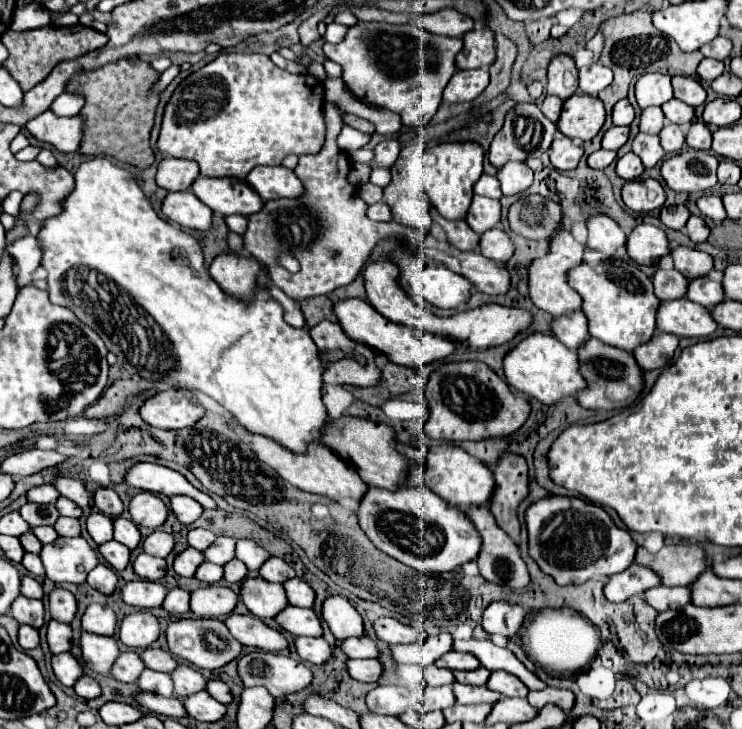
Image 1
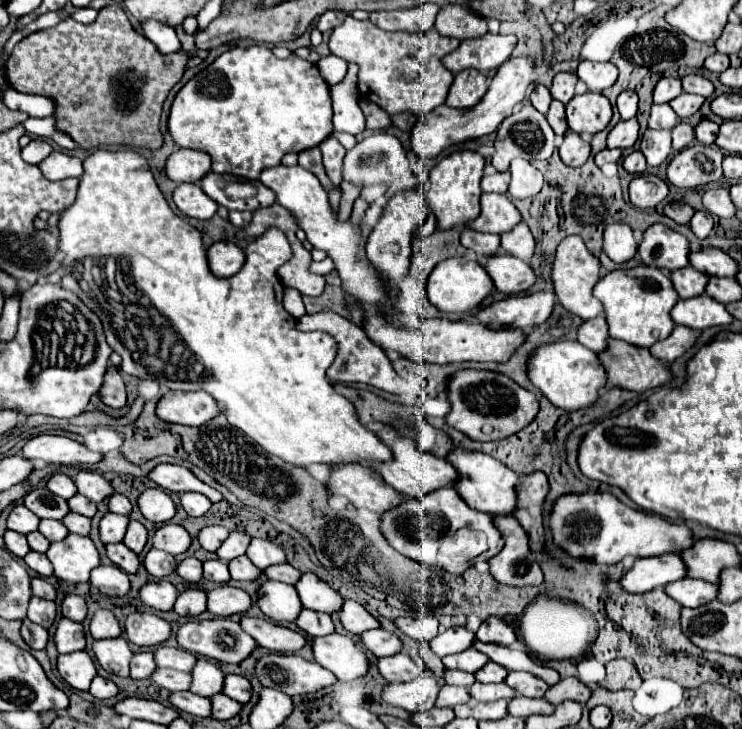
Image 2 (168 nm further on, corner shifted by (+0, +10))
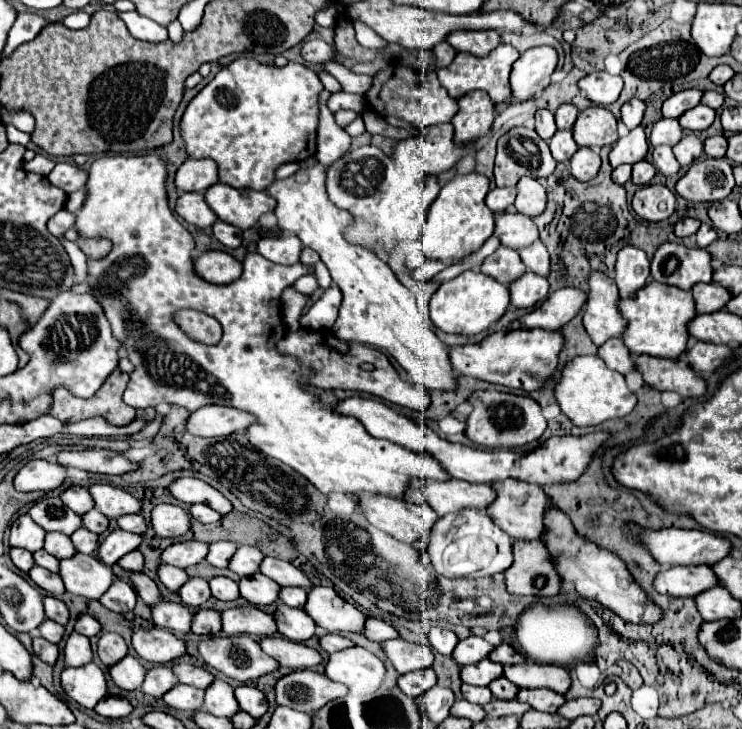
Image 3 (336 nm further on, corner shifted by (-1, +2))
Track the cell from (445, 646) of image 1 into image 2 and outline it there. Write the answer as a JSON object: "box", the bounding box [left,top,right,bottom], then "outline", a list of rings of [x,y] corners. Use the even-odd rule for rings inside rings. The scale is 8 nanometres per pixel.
{"box":[430,627,474,655],"outline":[[[450,627],[444,633],[438,633],[432,641],[430,641],[430,649],[438,655],[450,655],[450,653],[460,653],[468,647],[472,647],[474,635],[462,627]]]}

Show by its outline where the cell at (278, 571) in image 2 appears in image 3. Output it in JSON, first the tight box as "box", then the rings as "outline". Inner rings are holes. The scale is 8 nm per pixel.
{"box":[279,589,307,609],"outline":[[[281,589],[279,599],[281,599],[287,607],[303,609],[305,603],[307,603],[307,591],[305,591],[305,589]]]}

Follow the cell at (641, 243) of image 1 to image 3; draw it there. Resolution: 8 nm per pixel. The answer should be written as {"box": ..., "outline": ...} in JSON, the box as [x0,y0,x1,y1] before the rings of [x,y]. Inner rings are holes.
{"box":[651,243,713,291],"outline":[[[663,243],[651,261],[655,281],[691,291],[697,283],[713,279],[711,253],[707,249],[689,249],[681,243]]]}

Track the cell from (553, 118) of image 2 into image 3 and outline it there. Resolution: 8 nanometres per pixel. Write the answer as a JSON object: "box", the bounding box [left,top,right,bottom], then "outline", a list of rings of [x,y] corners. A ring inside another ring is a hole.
{"box":[549,131,579,163],"outline":[[[557,131],[549,141],[549,149],[557,163],[567,163],[575,155],[575,149],[579,149],[579,145],[575,145],[571,131]]]}

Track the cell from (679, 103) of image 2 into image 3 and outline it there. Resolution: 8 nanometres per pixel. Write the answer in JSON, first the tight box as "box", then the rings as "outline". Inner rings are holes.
{"box":[679,105,715,131],"outline":[[[697,105],[695,109],[683,113],[683,117],[679,117],[679,123],[683,129],[687,131],[705,131],[713,125],[715,121],[715,109],[705,107],[705,105]]]}

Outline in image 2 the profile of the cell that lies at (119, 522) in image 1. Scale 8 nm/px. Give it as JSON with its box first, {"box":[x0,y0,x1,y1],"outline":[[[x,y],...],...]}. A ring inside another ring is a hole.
{"box":[124,521,146,553],"outline":[[[130,521],[128,523],[128,529],[126,529],[126,535],[124,535],[124,545],[130,547],[134,553],[140,553],[146,545],[146,527],[140,523],[140,521]]]}

